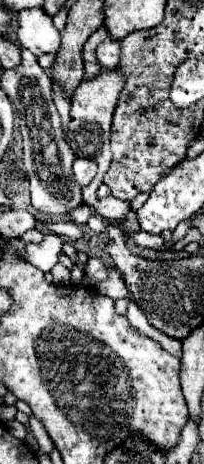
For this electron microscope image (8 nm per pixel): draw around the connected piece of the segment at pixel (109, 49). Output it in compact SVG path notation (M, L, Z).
M106 40L104 44L98 46L96 56L104 70L114 70L120 62L120 44L116 40Z

